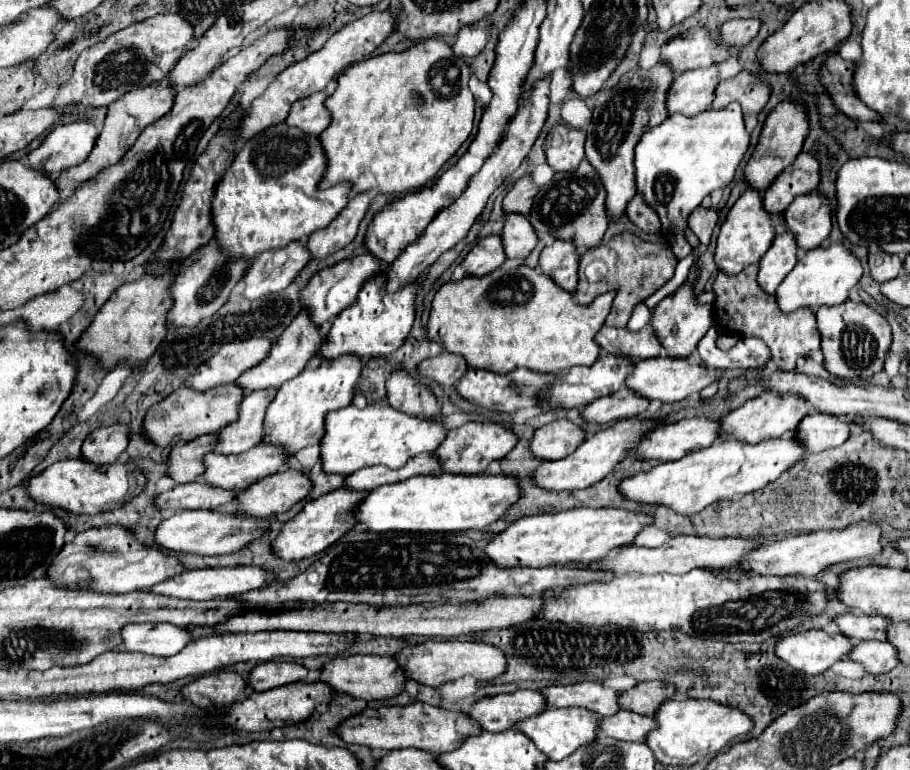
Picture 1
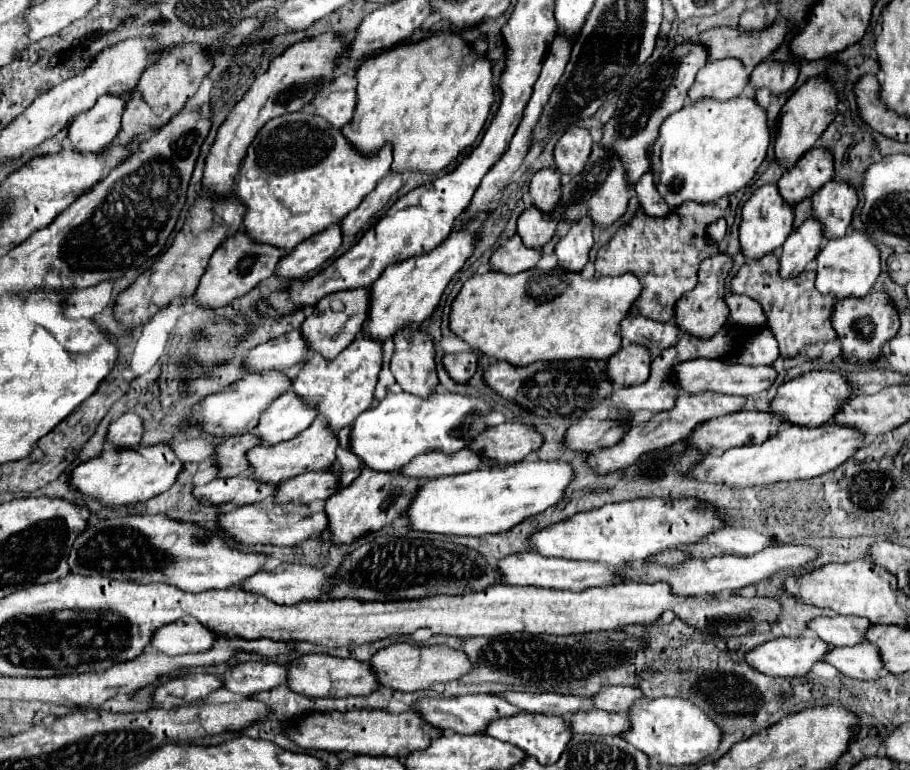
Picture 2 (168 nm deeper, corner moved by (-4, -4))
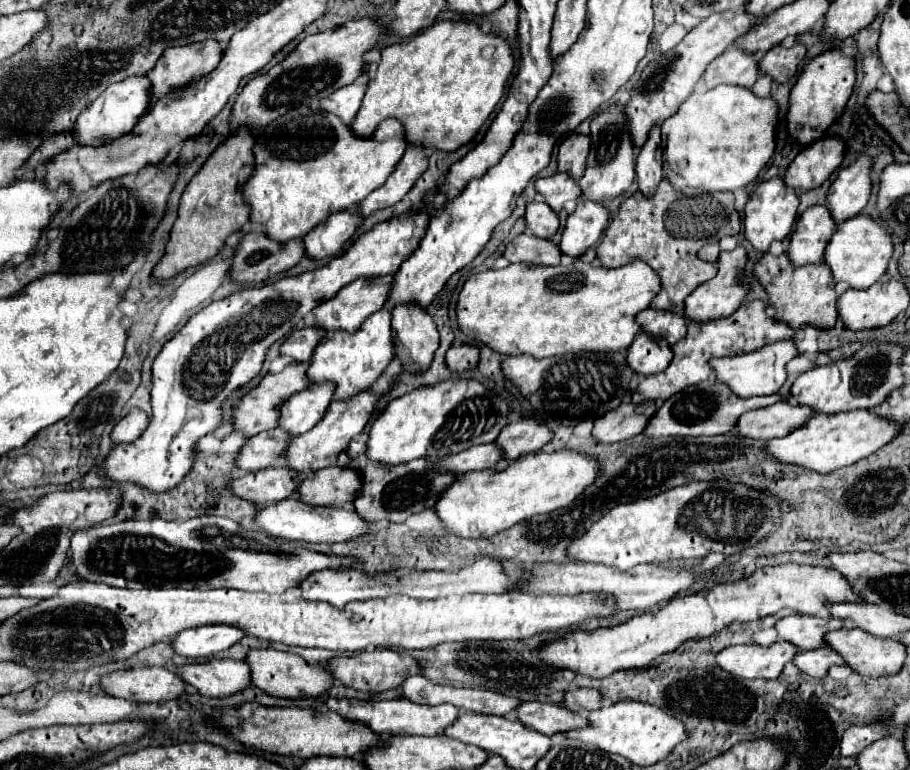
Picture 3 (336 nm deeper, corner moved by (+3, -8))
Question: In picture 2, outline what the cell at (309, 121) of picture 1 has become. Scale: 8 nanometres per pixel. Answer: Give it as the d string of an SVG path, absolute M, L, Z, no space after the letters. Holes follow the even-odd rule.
M330 91L320 93L312 105L316 107L316 113L326 117L334 127L344 127L356 109L356 91Z

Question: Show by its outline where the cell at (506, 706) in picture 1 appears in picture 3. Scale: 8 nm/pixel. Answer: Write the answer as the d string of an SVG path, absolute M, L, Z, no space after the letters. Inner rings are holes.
M329 699L327 709L343 715L351 721L361 721L369 725L375 733L393 733L393 735L443 735L447 725L453 725L461 709L455 705L421 705L409 699L393 699L393 701L361 701L361 699Z

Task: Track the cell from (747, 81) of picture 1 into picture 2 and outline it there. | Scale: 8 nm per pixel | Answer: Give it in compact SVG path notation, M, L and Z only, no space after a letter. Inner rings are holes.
M762 61L756 65L756 69L750 75L750 85L754 89L758 87L770 87L774 95L786 93L794 87L798 79L800 67L796 63L780 63L780 61Z

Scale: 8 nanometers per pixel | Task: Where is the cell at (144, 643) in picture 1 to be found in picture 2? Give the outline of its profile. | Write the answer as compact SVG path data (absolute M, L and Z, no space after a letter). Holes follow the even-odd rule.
M180 617L178 621L164 625L154 633L152 645L164 655L186 655L186 653L206 653L212 649L220 635L204 627L194 617Z

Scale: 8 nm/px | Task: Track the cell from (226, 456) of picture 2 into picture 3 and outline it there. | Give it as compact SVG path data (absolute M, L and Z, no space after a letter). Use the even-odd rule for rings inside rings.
M269 429L267 433L257 433L245 441L237 453L235 465L243 471L259 471L265 467L281 465L281 453L289 443L289 435L283 429Z

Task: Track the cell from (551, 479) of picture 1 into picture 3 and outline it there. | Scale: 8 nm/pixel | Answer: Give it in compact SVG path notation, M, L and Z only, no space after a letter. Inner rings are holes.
M703 381L697 385L691 385L683 389L681 393L669 397L651 417L645 431L649 437L701 437L701 435L723 435L731 433L735 429L737 419L751 411L761 409L767 405L773 405L779 401L779 395L767 395L767 397L749 397L741 399L733 395L723 383L719 381Z

